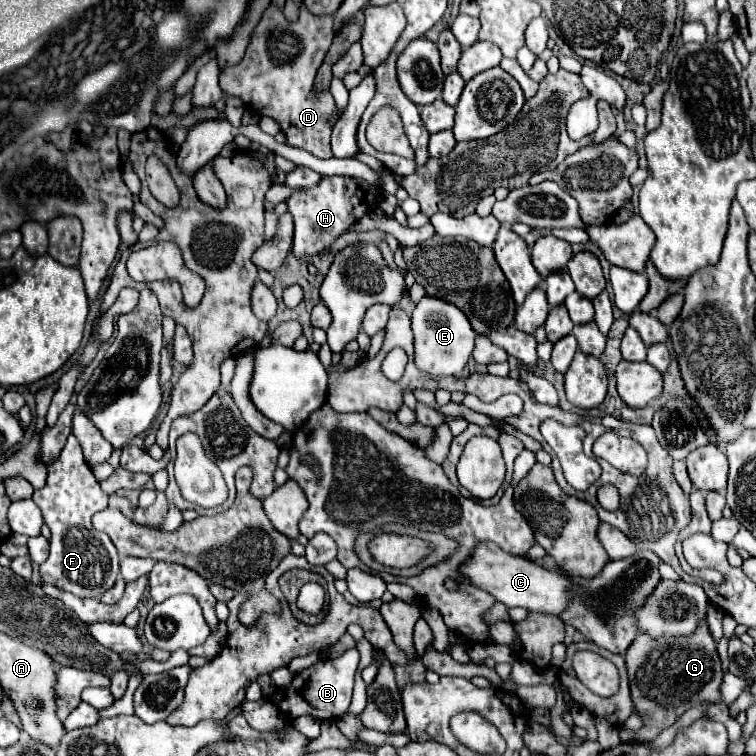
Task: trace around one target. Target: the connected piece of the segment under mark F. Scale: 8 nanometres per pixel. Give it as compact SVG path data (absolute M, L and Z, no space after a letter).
M75 436L67 438L61 456L47 466L47 484L35 490L33 502L41 508L45 524L51 528L51 554L41 564L41 578L45 584L53 584L79 598L101 598L109 590L119 574L117 550L103 532L93 530L91 516L107 506L107 494L99 488L91 468L83 460L83 450Z

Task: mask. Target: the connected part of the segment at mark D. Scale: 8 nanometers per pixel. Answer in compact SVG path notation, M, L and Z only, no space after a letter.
M271 4L251 36L245 58L241 64L221 72L219 86L227 96L243 100L243 104L257 114L277 120L287 138L287 146L303 148L317 158L331 158L331 116L337 112L337 106L329 92L311 96L313 76L317 74L331 42L333 16L311 16L301 8L299 20L289 24L283 12Z

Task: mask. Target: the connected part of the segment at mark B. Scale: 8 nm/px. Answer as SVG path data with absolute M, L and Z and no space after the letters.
M351 648L351 650L343 652L337 658L319 660L317 664L311 666L311 678L301 688L293 690L293 692L291 690L283 692L283 688L275 688L275 692L269 694L269 700L289 720L295 720L295 718L299 718L303 714L311 714L313 718L319 718L319 720L337 720L337 718L341 718L341 714L345 714L349 710L357 664L359 664L357 648Z

